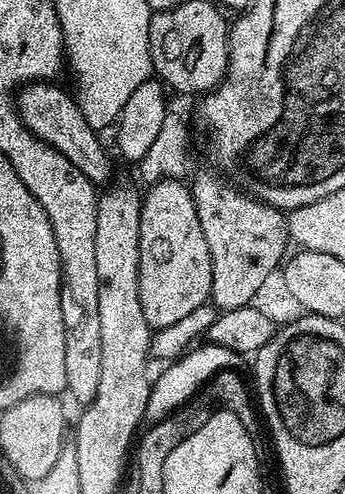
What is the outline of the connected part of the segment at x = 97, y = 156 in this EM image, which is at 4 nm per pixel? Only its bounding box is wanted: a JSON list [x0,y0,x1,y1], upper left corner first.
[16,82,113,188]

